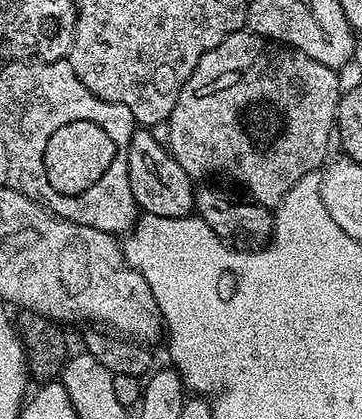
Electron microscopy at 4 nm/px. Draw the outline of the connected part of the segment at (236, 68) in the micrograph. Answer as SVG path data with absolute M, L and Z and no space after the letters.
M253 31L230 33L219 45L212 47L212 51L208 51L202 56L200 63L194 68L192 75L186 80L176 99L176 107L168 122L170 154L174 156L176 163L180 163L180 167L184 167L184 171L191 179L206 177L209 173L231 173L254 196L251 198L257 204L276 207L284 199L284 195L288 195L288 191L292 191L292 187L296 187L296 183L300 183L300 179L304 175L315 172L319 168L317 165L321 166L327 160L326 152L330 149L330 141L332 145L332 134L335 132L338 120L338 98L344 92L343 86L338 86L338 76L339 74L335 70L330 69L324 63L316 63L316 59L304 55L300 50L261 37L259 33Z

